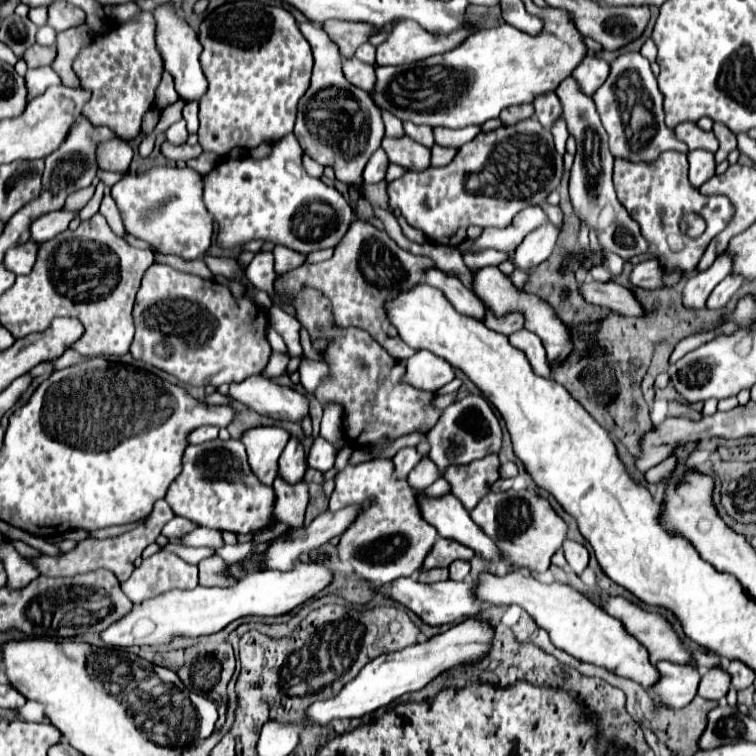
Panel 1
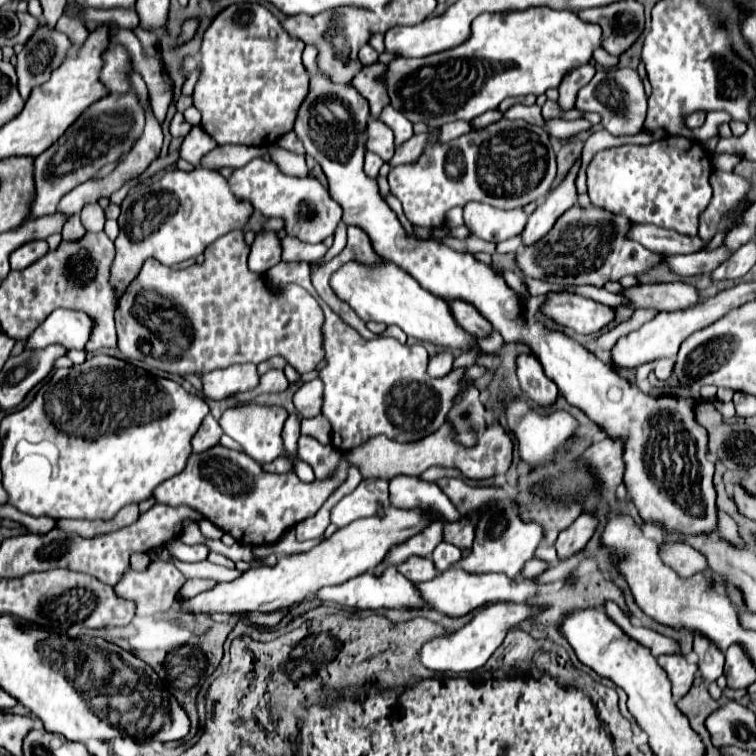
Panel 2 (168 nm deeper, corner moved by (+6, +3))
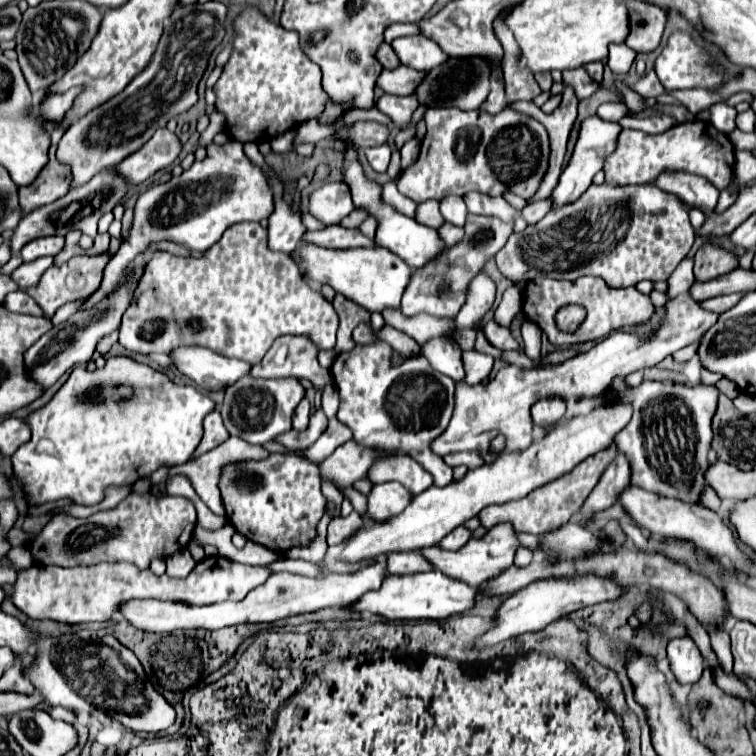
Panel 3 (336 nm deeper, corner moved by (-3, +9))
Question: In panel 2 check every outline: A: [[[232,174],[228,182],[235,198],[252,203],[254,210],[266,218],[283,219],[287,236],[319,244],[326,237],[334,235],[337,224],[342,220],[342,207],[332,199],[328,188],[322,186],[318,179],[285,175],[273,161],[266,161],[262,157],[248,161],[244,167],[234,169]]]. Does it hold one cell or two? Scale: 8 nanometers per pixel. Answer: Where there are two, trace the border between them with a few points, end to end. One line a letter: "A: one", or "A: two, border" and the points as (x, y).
A: one

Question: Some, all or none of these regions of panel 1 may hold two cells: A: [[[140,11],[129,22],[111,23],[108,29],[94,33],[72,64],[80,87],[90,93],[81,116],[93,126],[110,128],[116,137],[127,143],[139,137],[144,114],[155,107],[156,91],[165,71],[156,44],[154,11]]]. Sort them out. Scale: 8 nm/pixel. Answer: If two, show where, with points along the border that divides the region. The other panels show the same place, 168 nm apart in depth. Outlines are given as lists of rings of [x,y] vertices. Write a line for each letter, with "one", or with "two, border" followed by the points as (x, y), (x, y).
A: one

